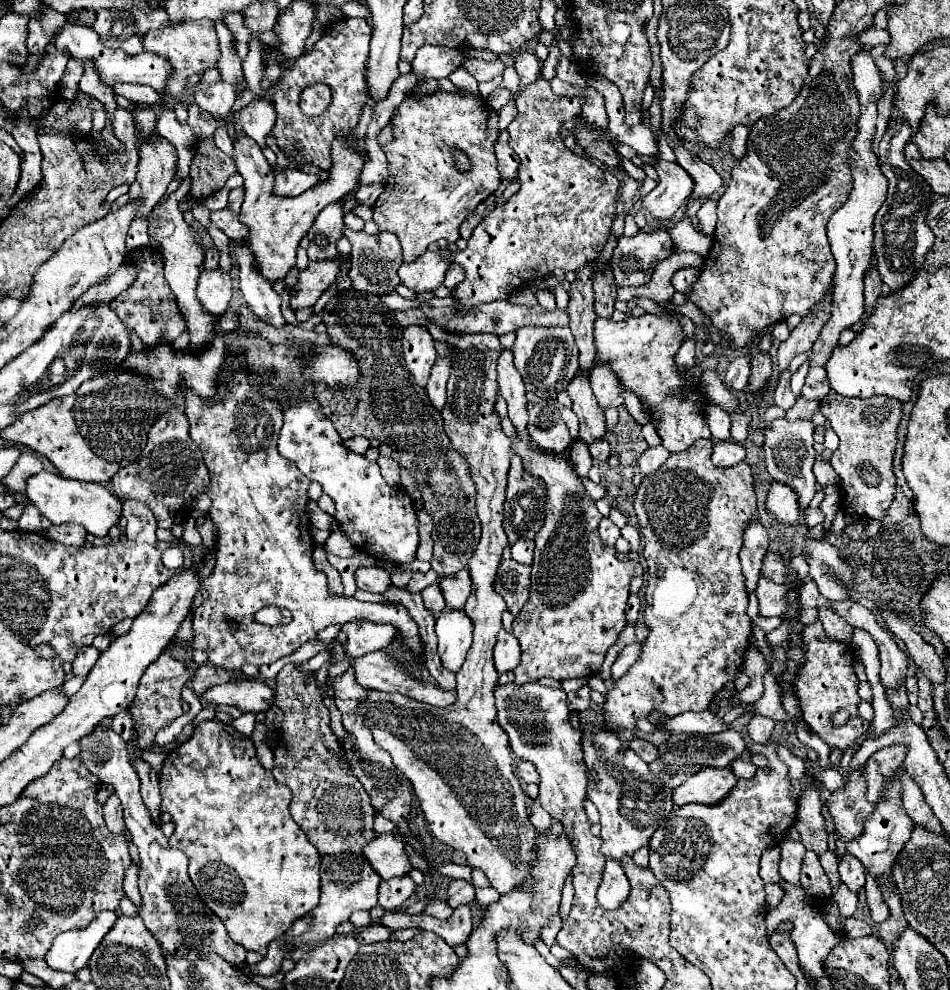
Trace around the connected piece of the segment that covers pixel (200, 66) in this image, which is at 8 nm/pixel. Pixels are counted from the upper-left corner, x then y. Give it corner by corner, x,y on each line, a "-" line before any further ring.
199,19
199,21
185,21
177,27
161,27
155,31
149,31
143,39
143,49
145,51
155,51
157,55
163,55
171,65
173,73
171,79
167,81
167,97
173,99
183,99
187,93
187,79
191,75
203,73
211,67
217,67
217,61
221,57
219,51
219,39
215,31
215,23
211,19

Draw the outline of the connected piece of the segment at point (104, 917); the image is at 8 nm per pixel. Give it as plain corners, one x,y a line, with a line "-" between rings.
103,911
85,929
61,933
47,951
45,963
55,971
67,971
67,973
77,973
79,969
87,967
89,957
93,955
105,933
113,927
115,919
117,913

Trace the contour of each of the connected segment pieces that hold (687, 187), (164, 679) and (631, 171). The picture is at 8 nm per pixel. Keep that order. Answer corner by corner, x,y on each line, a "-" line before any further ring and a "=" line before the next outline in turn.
657,161
653,167
659,173
659,181
657,187
643,197
643,207
655,219
671,219
691,195
693,181
677,163
=
165,653
155,663
151,663
151,667
147,667
147,671
143,673
143,679
139,681
139,691
135,695
135,703
131,705
133,723
139,733
139,747
149,747
159,729
163,729
173,719
183,715
181,687
189,681
189,677
191,675
189,675
187,667
181,661
177,661
=
621,157
621,165
623,165
623,169
627,171
627,175
629,177
633,177
635,181
643,181
645,179
645,173
643,173
643,169
641,167
637,167
637,165
633,165
629,159
625,159
625,157

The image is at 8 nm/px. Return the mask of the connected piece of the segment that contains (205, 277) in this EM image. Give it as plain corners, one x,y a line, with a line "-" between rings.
219,269
201,273
197,285
197,299
209,315
223,315
231,299
231,277
227,273
221,273

